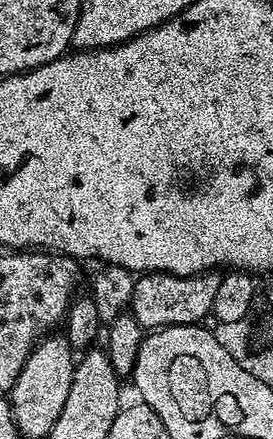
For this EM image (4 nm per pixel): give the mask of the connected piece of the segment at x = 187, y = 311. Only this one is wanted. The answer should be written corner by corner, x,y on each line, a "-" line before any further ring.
210,270
196,276
172,276
170,272
146,272
138,275
133,281
133,299
131,315
141,323
142,329
156,330
170,328
180,324
201,324
204,316
212,313
212,303
218,293
222,277
216,271

